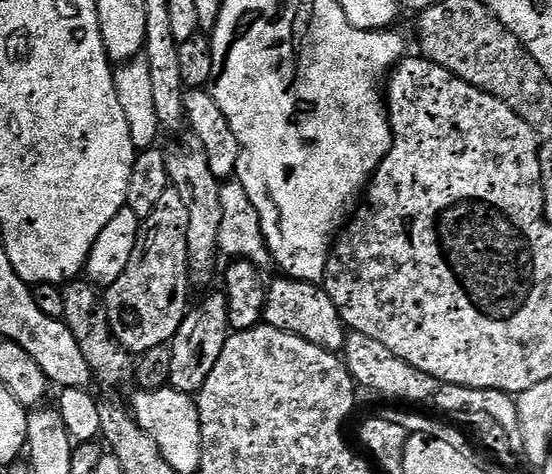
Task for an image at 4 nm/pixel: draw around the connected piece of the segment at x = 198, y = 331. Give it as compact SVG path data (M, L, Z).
M225 294L210 295L198 308L195 306L184 317L180 329L176 329L170 340L170 382L169 386L183 391L185 395L194 395L208 381L208 373L220 359L228 336L231 334L230 310Z

